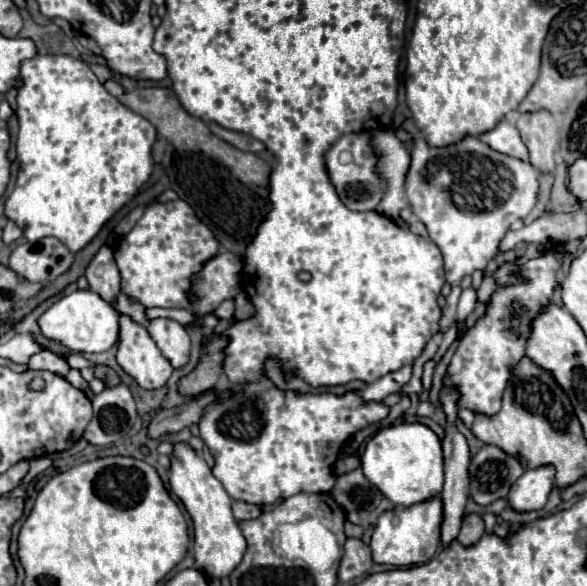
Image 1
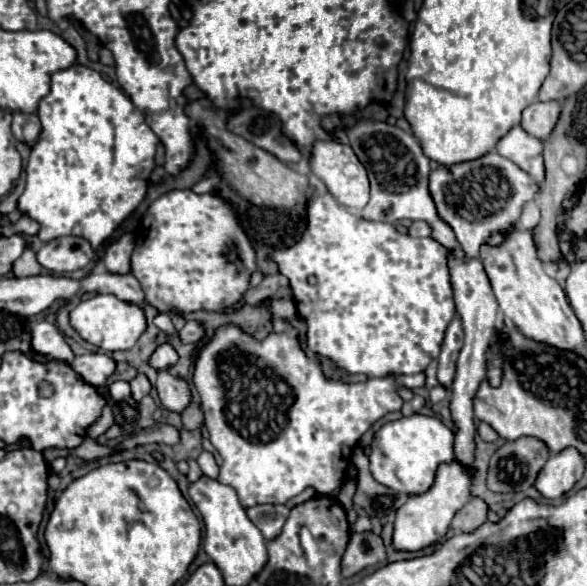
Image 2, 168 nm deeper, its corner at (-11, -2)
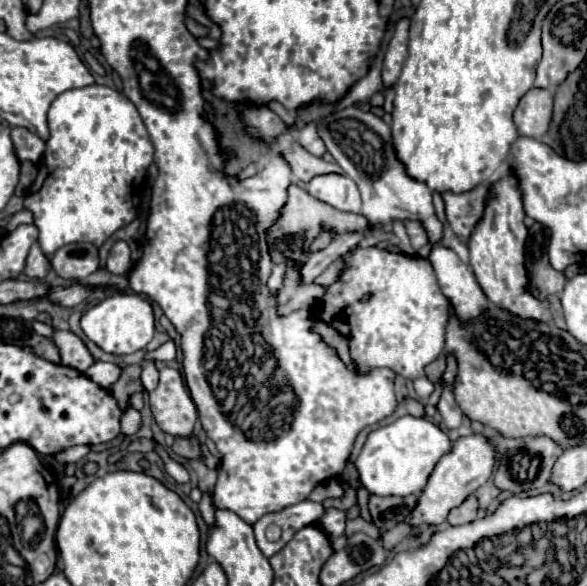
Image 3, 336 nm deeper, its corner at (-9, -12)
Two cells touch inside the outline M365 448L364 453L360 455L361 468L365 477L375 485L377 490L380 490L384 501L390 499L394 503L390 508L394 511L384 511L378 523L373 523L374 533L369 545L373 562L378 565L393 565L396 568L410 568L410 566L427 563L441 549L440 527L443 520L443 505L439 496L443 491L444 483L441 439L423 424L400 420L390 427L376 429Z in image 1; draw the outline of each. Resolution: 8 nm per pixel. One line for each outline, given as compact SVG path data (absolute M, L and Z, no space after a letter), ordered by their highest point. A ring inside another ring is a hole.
M398 421L392 426L376 429L375 433L369 438L360 455L361 468L368 481L380 490L384 501L392 501L392 507L400 508L412 507L423 501L429 501L441 495L444 483L444 457L441 445L441 439L437 437L434 431L420 423L407 423Z
M435 497L429 501L423 501L412 505L412 507L400 508L392 507L394 511L384 511L378 519L378 523L373 523L374 529L370 541L370 550L373 562L378 565L393 565L396 568L410 568L410 566L427 563L429 559L435 557L436 552L441 549L440 527L443 520L442 501L440 497Z

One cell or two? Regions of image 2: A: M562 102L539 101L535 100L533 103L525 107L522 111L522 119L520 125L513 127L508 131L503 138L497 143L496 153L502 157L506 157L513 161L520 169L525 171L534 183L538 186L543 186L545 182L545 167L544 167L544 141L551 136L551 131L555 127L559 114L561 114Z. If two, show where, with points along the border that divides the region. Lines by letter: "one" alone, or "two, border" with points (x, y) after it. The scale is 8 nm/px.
A: two, border (520, 125), (527, 132), (543, 141)

